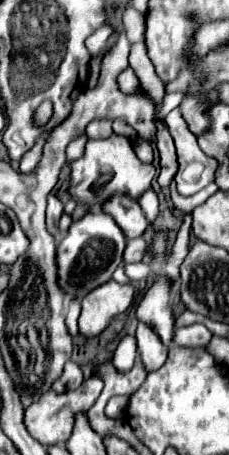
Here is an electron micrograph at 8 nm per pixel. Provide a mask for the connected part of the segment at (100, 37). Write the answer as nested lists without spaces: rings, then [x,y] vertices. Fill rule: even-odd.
[[[103,24],[99,30],[95,30],[89,38],[87,38],[87,50],[89,50],[89,54],[93,56],[93,54],[97,54],[101,48],[103,48],[103,44],[105,44],[105,40],[109,38],[109,32],[113,32],[113,26],[111,24]]]

